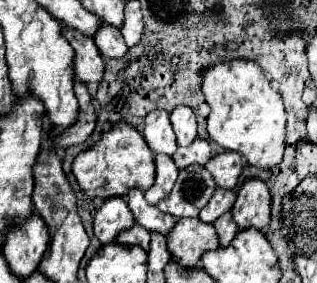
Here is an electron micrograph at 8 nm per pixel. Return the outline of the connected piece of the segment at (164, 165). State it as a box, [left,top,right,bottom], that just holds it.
[145,153,179,205]

